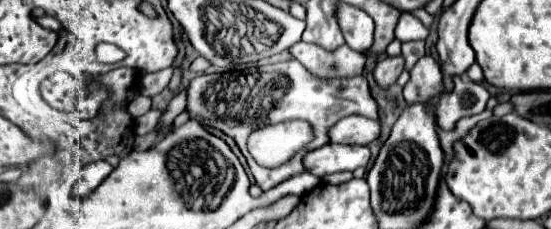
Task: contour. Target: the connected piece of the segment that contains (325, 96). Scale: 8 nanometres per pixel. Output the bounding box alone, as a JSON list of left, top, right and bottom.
[187,59,379,191]

